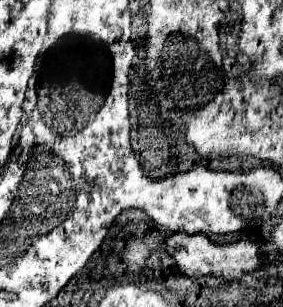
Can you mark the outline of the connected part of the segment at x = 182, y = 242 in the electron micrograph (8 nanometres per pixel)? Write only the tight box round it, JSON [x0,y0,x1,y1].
[163,233,259,279]

